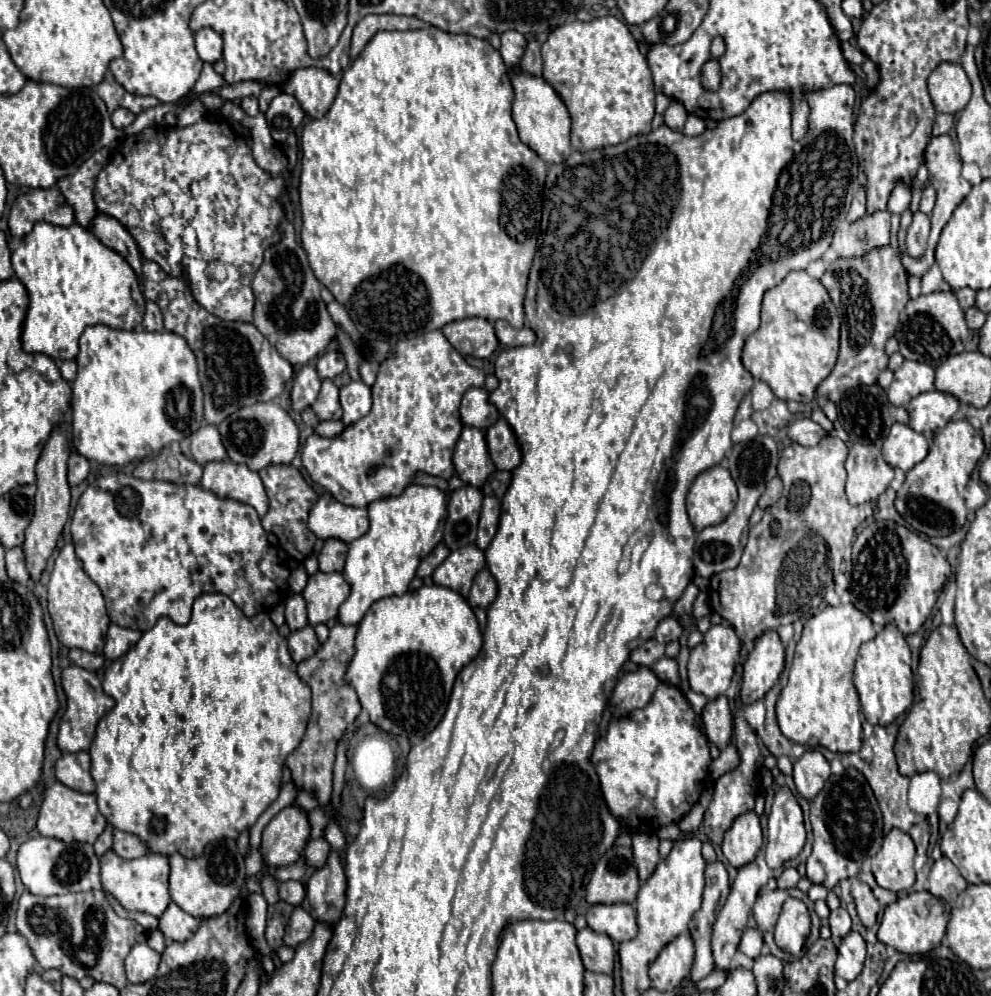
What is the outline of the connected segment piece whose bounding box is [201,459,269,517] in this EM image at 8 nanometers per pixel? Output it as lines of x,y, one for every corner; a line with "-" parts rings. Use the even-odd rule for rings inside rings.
229,459
205,463
201,487
217,493
219,497
231,497
241,503
253,505
259,517
267,513
269,499
261,477
259,473
249,471
249,467
245,467
243,463
233,463

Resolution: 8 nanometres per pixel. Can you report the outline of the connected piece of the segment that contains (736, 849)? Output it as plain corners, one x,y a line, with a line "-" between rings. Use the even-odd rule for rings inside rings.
745,811
727,829
723,839
723,855
733,867
739,869
755,859
761,843
763,837
759,827
759,815
755,811

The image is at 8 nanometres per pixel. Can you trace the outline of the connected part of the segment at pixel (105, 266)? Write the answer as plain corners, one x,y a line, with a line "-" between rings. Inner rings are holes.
39,221
13,251
11,263
17,279
29,291
29,309
23,325
23,349
29,353
43,353
51,359
67,361
77,357
79,337
89,325
103,323
111,329
135,329
141,325
145,313
145,297
139,285
139,277
121,253
105,247
89,229
81,227
79,223
73,223
69,227
57,227

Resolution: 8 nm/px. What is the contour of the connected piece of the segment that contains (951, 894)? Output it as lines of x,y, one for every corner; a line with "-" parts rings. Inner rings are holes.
945,857
933,863
928,875
928,884
929,887
924,887
925,891
933,893
943,901
953,901
967,887
967,881
961,877
957,867

